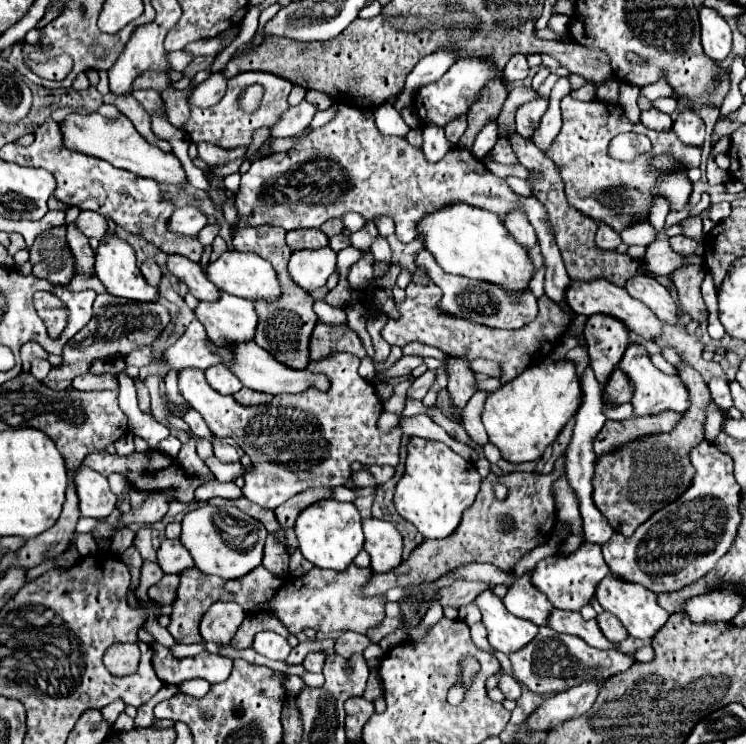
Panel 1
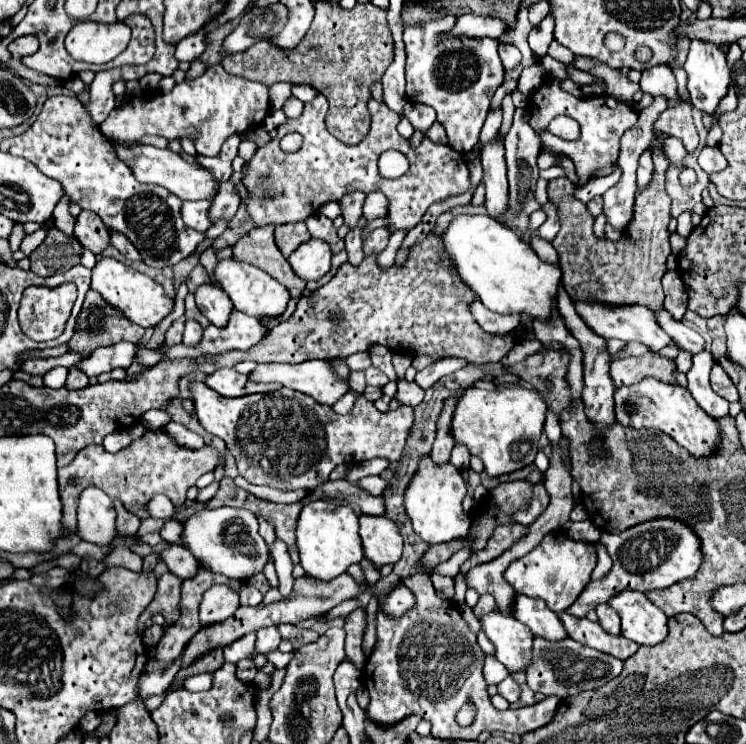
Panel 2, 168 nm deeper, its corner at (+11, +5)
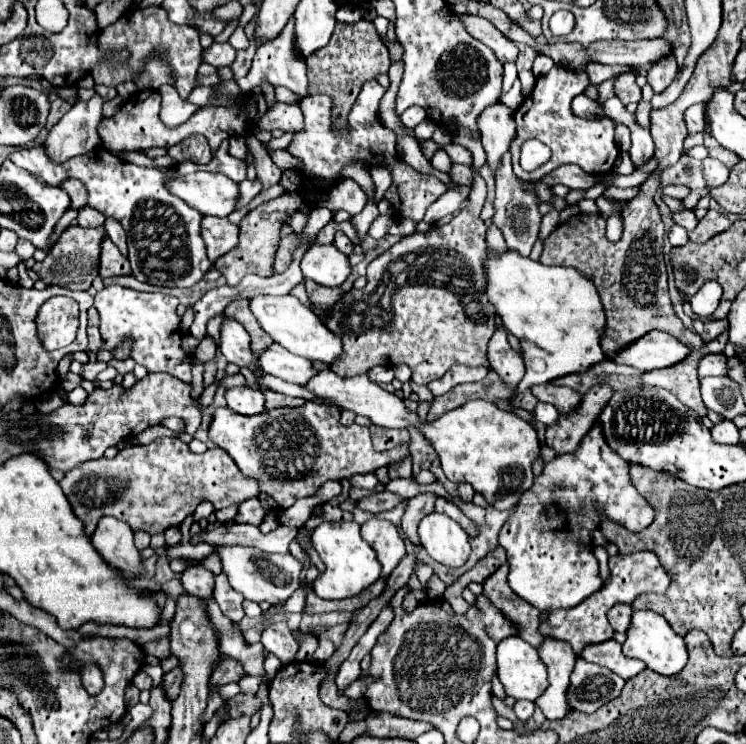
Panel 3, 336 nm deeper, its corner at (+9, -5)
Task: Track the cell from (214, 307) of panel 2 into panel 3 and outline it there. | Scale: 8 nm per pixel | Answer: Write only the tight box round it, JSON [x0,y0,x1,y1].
[220,318,262,374]

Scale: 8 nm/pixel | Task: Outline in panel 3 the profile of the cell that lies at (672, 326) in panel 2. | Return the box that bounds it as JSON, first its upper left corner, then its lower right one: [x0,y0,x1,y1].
[698,354,728,376]

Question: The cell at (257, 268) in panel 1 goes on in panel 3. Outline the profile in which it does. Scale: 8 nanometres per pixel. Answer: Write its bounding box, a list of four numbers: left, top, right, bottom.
[250,294,342,366]

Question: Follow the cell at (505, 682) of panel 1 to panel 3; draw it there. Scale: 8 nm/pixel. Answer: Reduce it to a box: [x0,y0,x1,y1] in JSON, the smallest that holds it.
[514,700,536,722]

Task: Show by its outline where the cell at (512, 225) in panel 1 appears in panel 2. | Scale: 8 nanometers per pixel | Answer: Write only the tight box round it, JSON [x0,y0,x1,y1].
[482,138,508,220]

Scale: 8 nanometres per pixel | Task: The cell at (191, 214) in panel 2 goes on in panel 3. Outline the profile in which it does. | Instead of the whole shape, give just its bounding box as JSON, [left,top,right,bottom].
[202,216,238,262]

